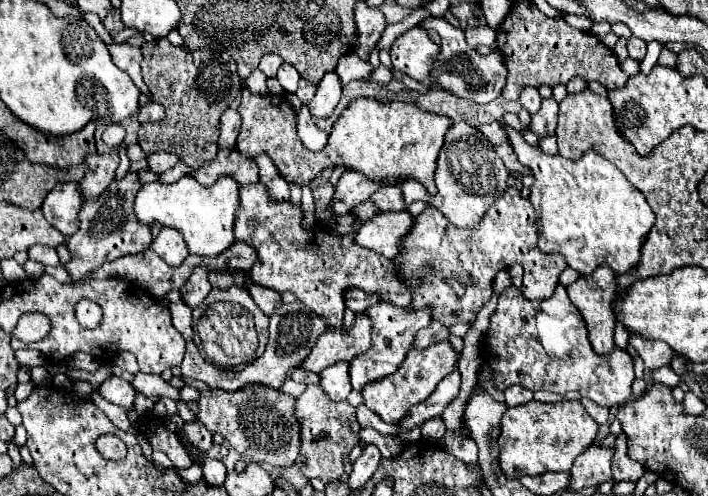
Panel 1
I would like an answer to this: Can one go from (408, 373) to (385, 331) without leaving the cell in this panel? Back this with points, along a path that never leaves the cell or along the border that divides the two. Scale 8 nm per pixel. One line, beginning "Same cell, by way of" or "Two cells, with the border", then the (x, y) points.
Two cells, with the border (360, 392), (369, 382), (374, 382), (379, 380), (379, 378), (394, 374), (399, 369), (399, 366), (402, 366), (407, 352), (412, 347)

